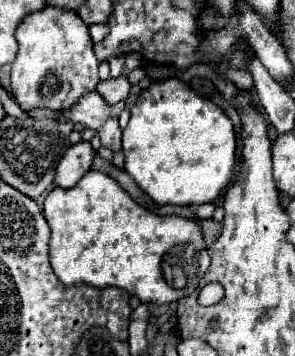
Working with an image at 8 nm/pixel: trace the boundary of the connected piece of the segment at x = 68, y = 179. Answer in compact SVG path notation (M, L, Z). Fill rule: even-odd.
M81 140L79 144L71 146L57 166L53 184L63 186L63 188L75 186L83 178L83 174L87 174L91 170L93 158L95 158L95 150L91 148L89 142Z

